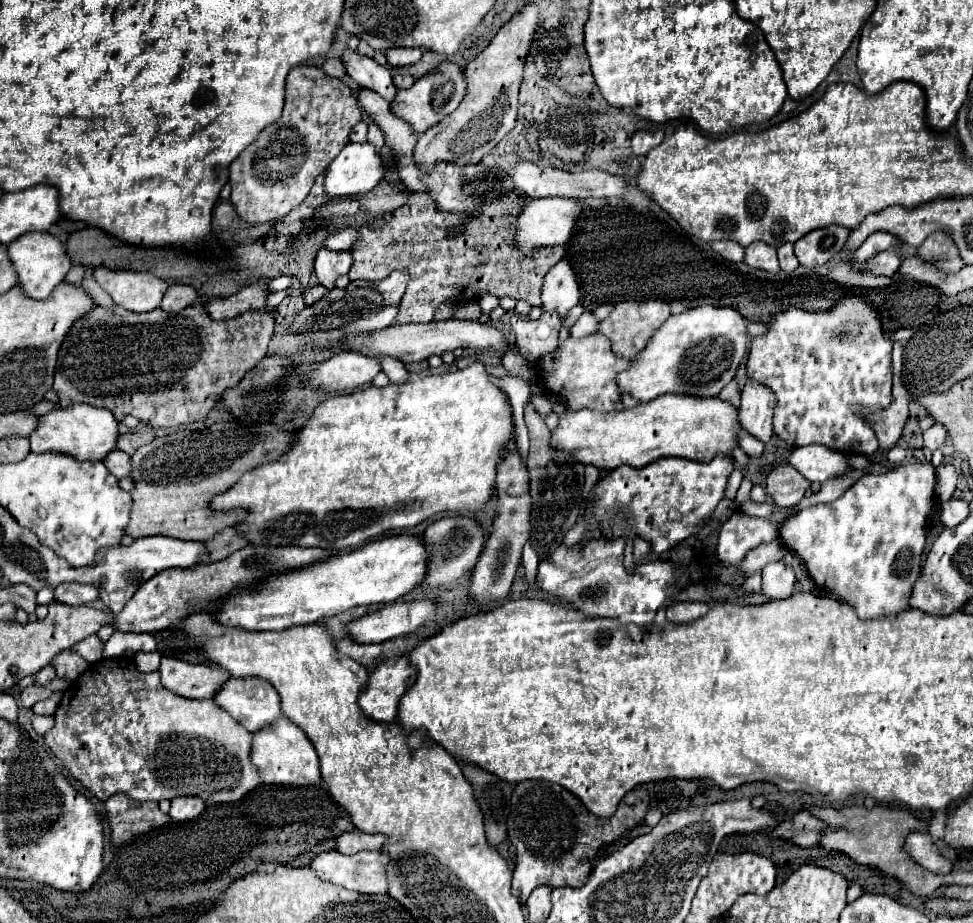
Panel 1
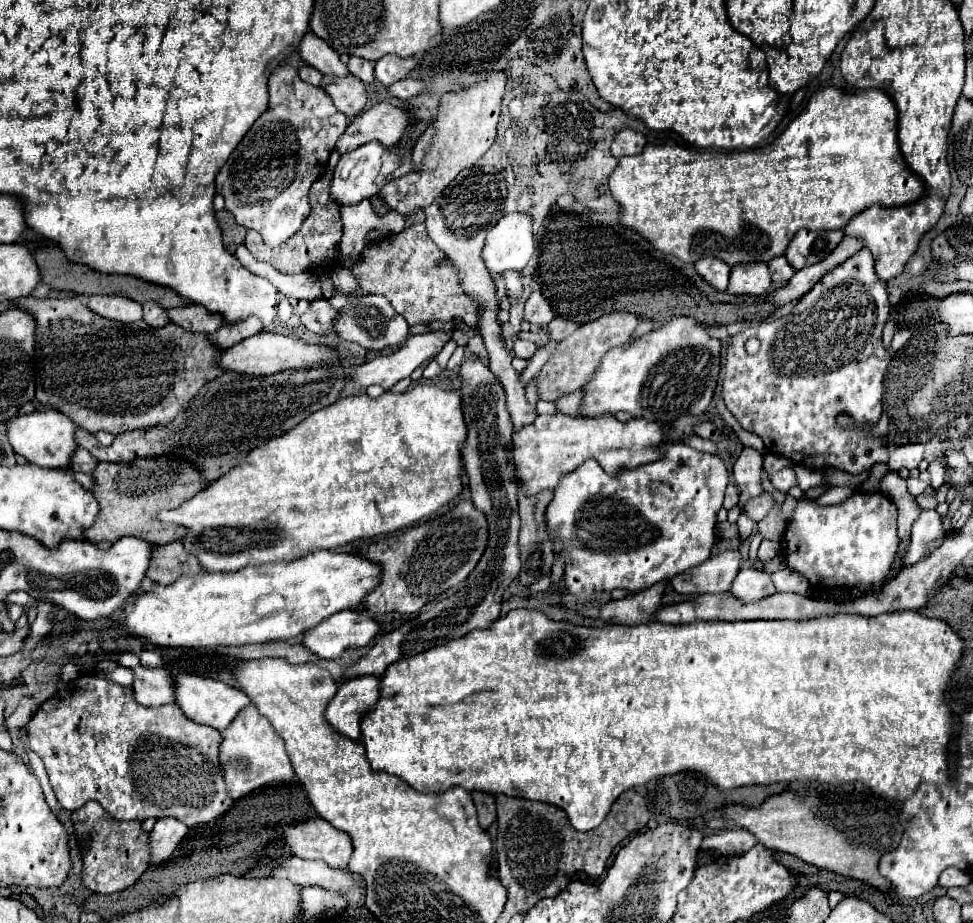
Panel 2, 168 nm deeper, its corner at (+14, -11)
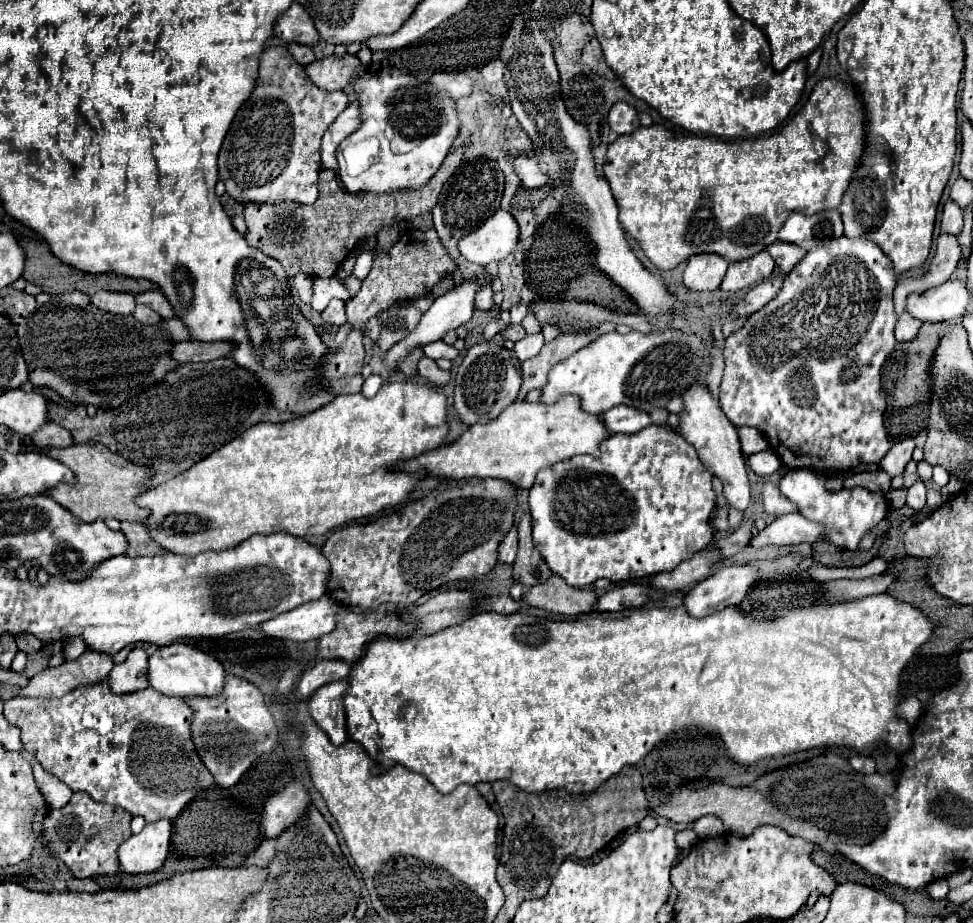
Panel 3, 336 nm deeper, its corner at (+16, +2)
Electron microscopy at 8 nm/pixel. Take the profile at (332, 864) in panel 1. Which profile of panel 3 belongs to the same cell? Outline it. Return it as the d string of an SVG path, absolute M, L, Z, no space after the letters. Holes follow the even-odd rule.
M264 840L264 842L242 862L242 866L260 866L260 868L264 868L264 866L268 866L272 854L276 854L276 850L274 850L274 840Z

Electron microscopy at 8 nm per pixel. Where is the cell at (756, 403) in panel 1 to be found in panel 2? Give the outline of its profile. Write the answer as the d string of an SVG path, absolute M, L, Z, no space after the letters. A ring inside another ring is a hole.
M742 447L738 461L734 463L734 483L740 489L740 501L758 497L762 493L762 455L752 447Z

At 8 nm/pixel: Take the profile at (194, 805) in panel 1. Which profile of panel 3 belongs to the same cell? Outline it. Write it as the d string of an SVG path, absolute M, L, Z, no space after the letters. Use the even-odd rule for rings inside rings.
M170 820L146 824L140 834L132 834L118 848L120 870L132 876L160 870L170 854L170 834L172 834Z

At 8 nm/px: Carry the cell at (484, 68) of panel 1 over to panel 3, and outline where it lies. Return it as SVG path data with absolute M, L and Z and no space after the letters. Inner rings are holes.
M462 148L452 150L440 170L430 178L424 190L416 190L416 194L408 194L406 190L398 194L350 194L344 190L340 180L332 174L332 170L320 170L320 196L314 204L256 204L248 202L244 208L246 220L246 240L250 246L262 250L266 256L276 258L286 274L292 278L298 272L304 272L310 278L332 278L340 268L342 260L356 246L358 240L376 236L382 226L392 226L400 220L414 218L426 212L432 212L436 206L442 186L454 174L458 164L462 162Z

